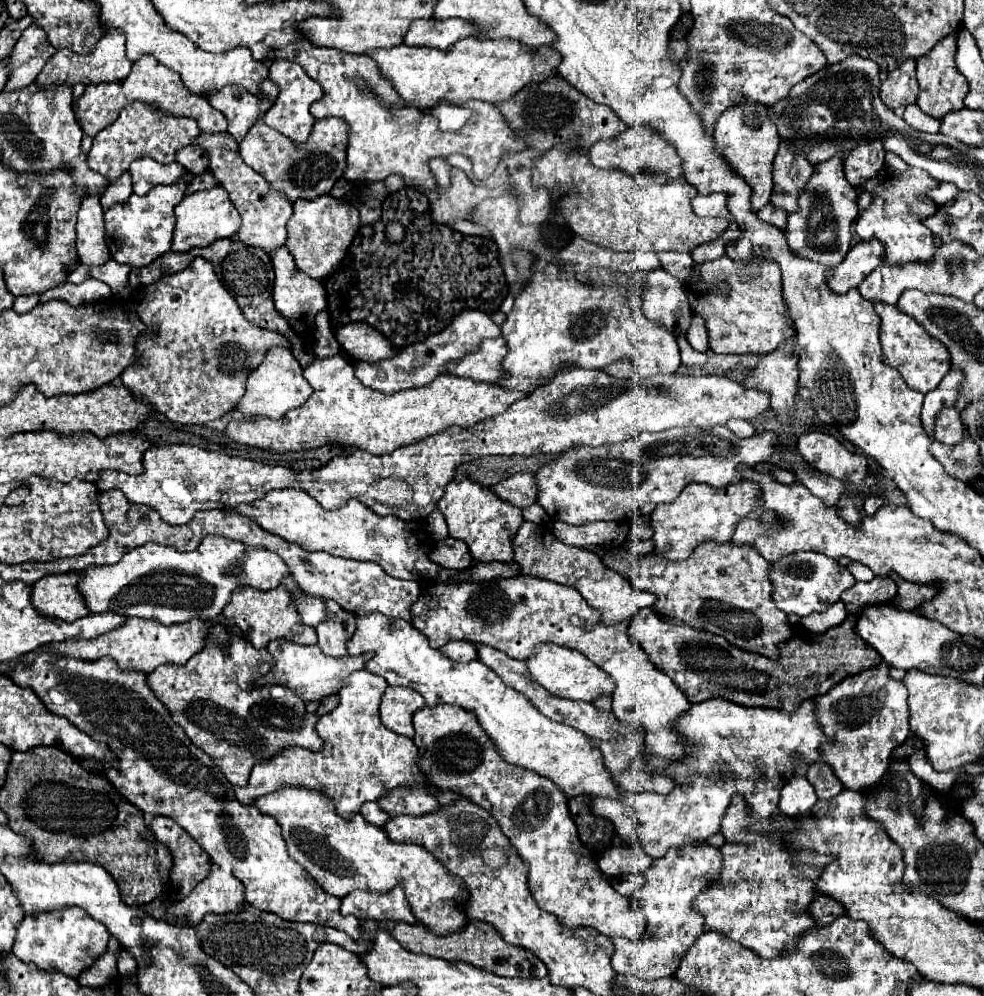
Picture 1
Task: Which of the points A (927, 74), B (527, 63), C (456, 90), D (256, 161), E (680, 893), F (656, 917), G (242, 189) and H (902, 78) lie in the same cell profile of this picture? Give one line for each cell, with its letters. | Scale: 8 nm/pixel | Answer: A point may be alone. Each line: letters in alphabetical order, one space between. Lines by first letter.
A
B C
D
E F
G
H

